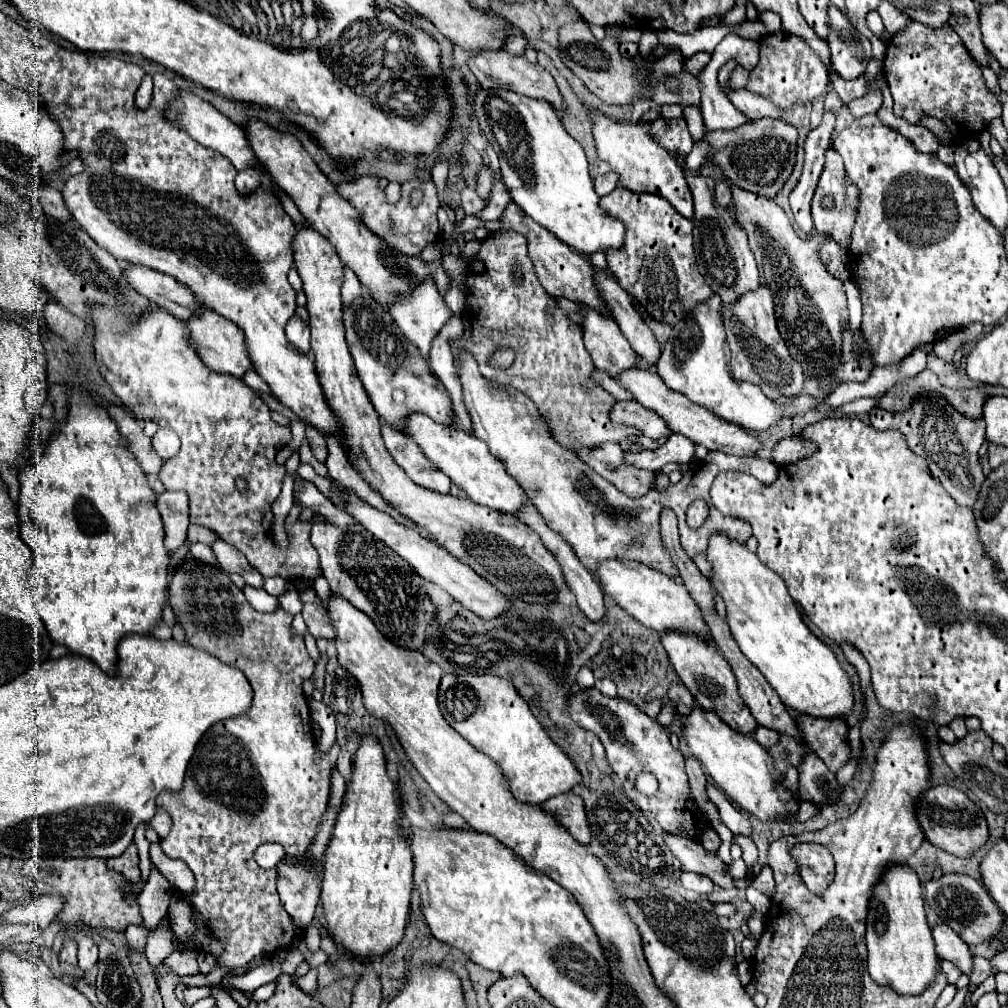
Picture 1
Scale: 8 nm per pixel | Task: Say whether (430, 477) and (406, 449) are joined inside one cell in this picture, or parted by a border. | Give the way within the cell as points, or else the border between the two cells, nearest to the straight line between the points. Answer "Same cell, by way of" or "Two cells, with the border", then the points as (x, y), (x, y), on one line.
Same cell, by way of (419, 477)

